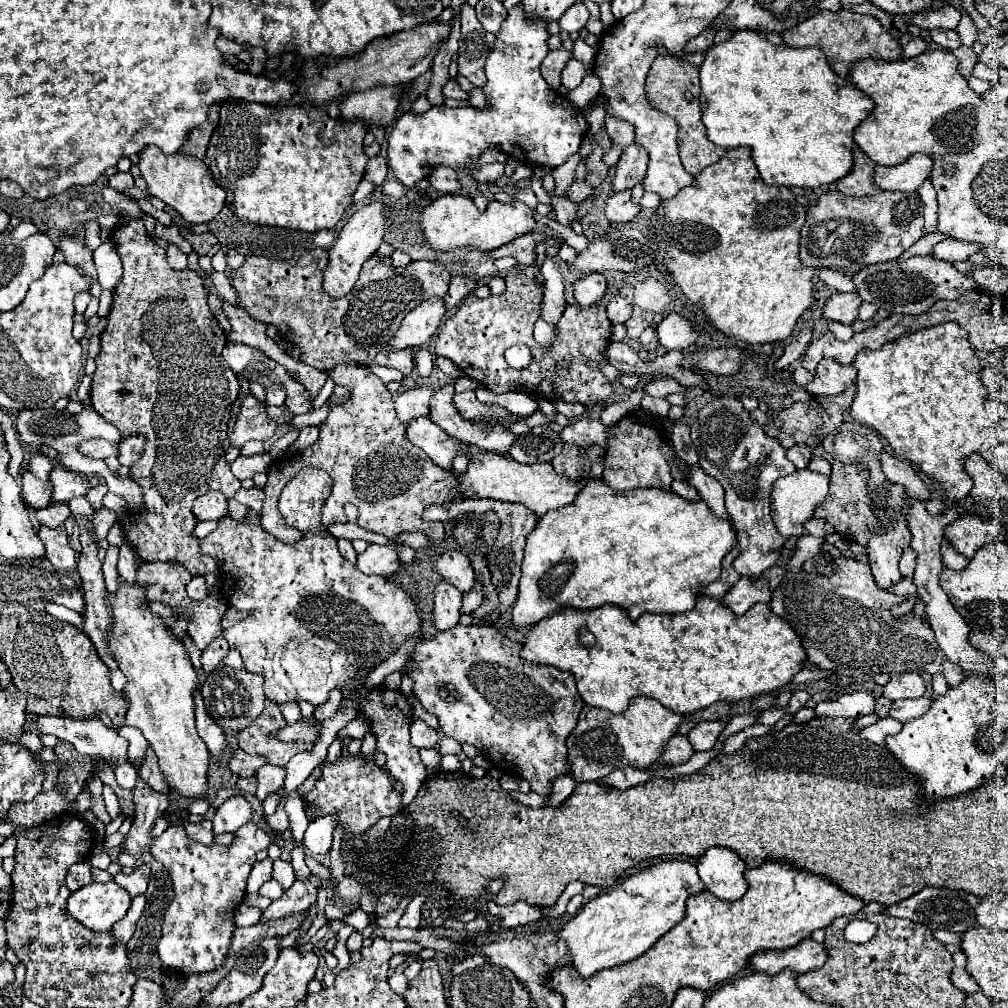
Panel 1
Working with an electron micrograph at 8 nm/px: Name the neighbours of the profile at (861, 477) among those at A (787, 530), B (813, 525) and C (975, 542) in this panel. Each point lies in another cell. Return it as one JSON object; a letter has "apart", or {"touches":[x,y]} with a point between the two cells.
{"A":{"touches":[824,498]},"B":{"touches":[827,522]},"C":"apart"}

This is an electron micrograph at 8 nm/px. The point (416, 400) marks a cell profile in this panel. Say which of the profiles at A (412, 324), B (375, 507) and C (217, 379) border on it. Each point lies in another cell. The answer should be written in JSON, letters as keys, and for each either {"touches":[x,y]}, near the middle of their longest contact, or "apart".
{"A":"apart","B":{"touches":[396,412]},"C":"apart"}

